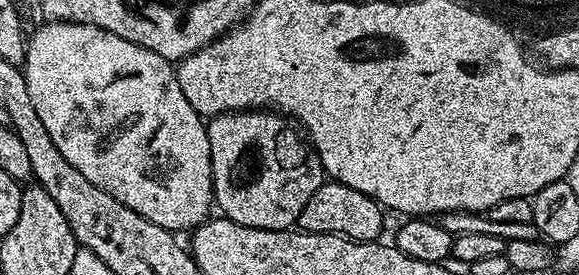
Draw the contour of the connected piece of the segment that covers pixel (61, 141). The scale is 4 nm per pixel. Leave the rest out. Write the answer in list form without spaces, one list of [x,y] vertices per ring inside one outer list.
[[[49,21],[42,29],[32,30],[25,47],[23,72],[27,95],[31,95],[39,120],[47,127],[51,143],[59,147],[63,159],[79,175],[119,199],[123,207],[131,207],[131,211],[164,229],[192,231],[207,220],[209,208],[215,205],[207,125],[187,103],[176,68],[167,59],[94,25]]]

